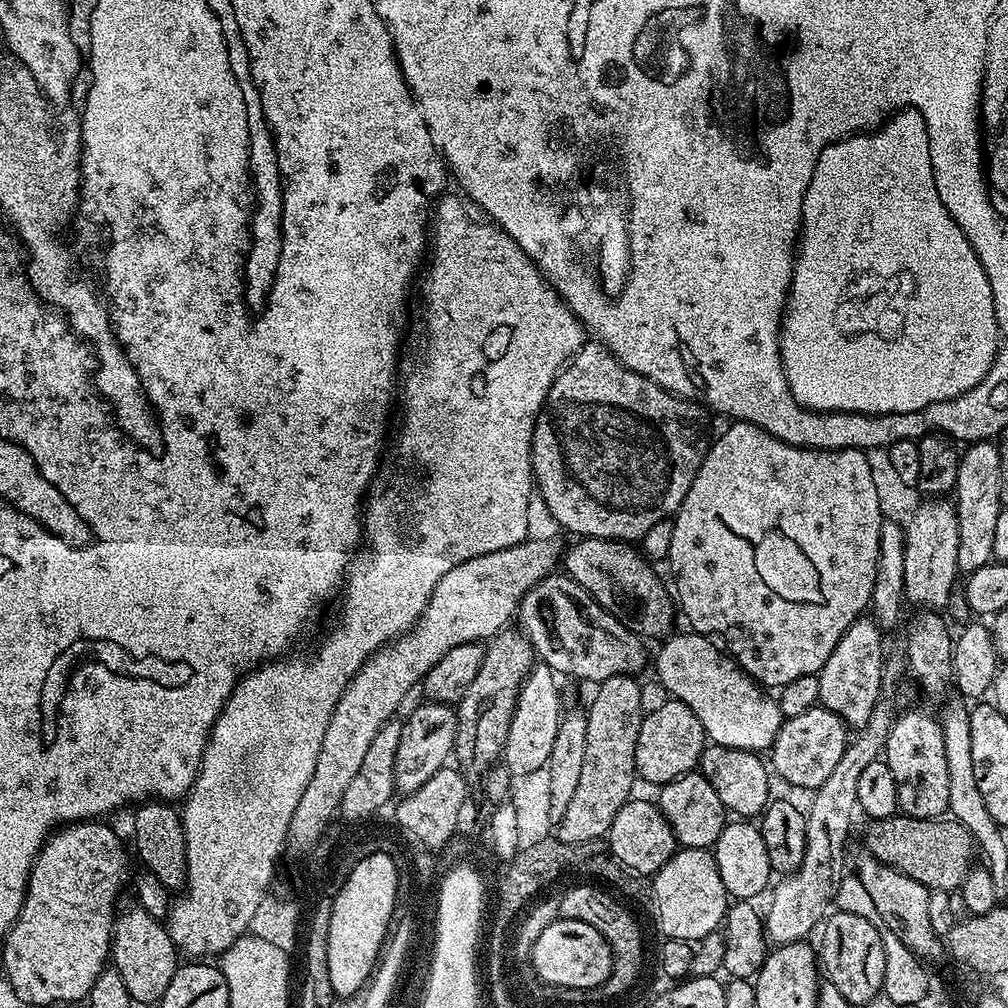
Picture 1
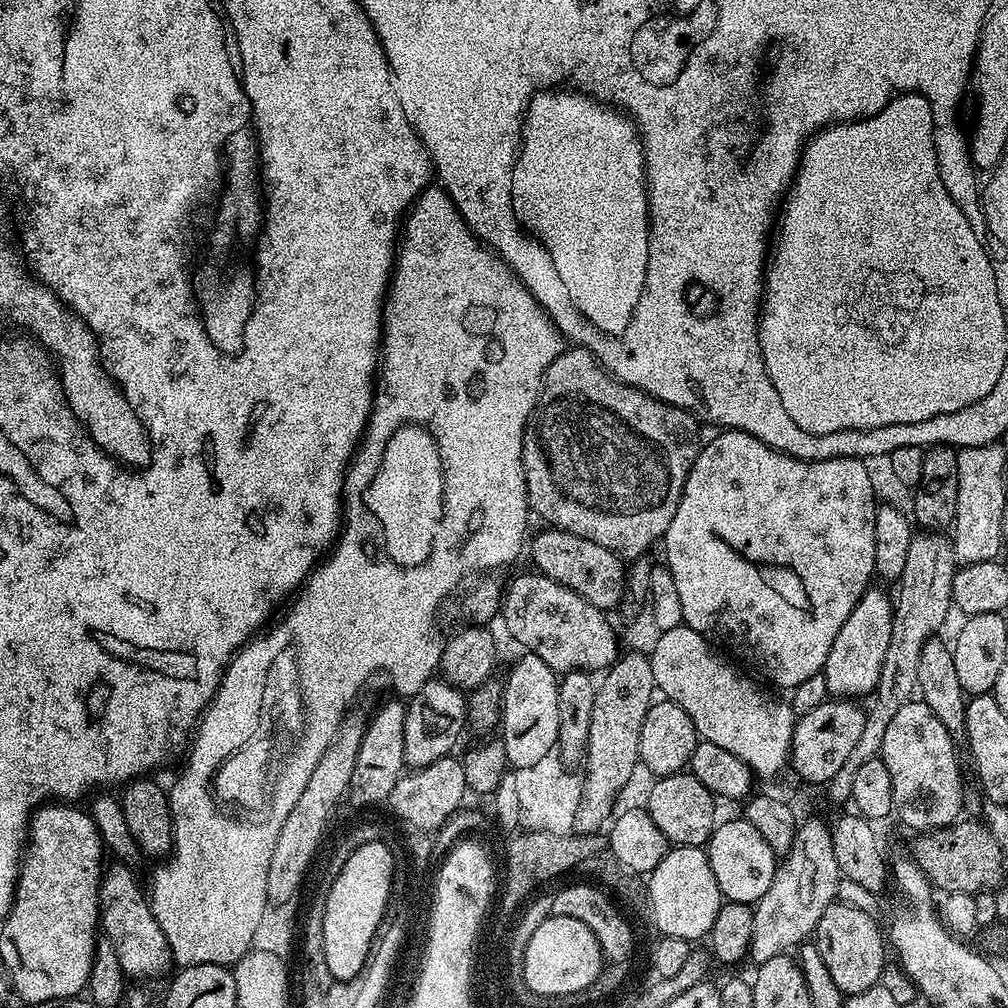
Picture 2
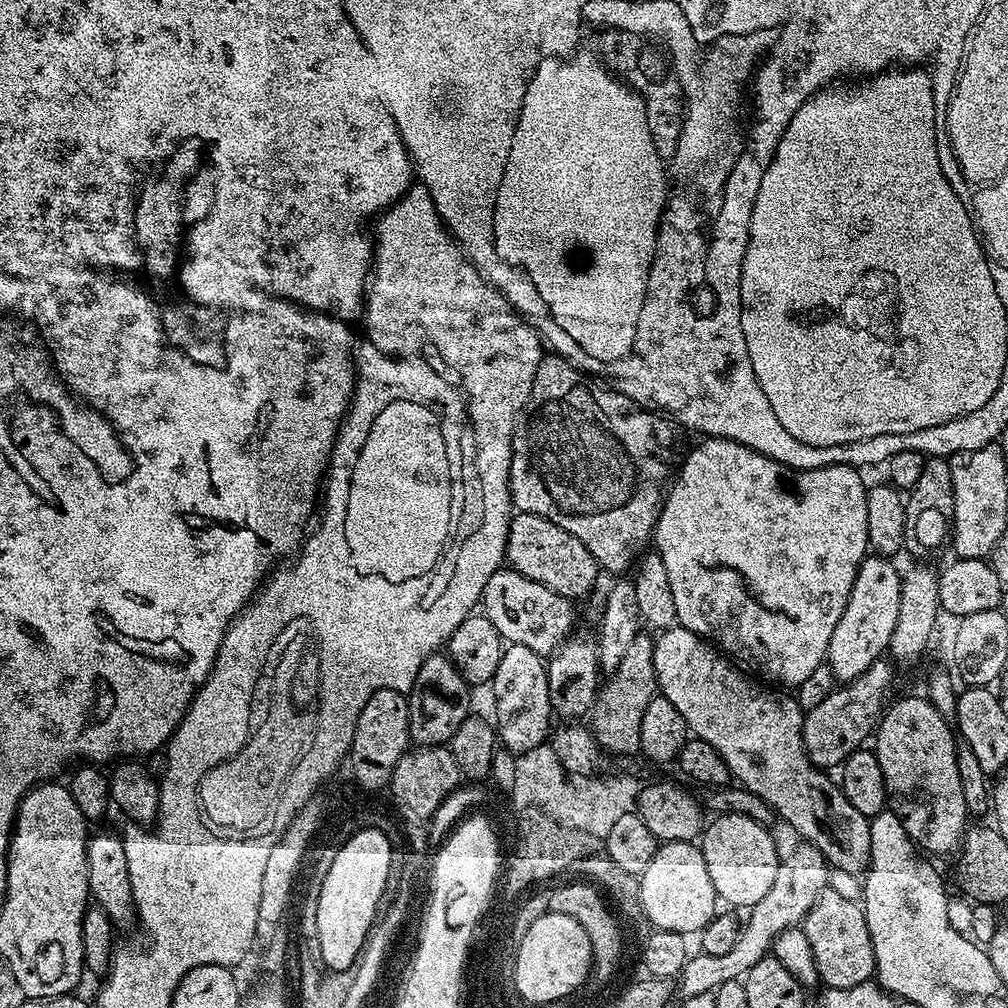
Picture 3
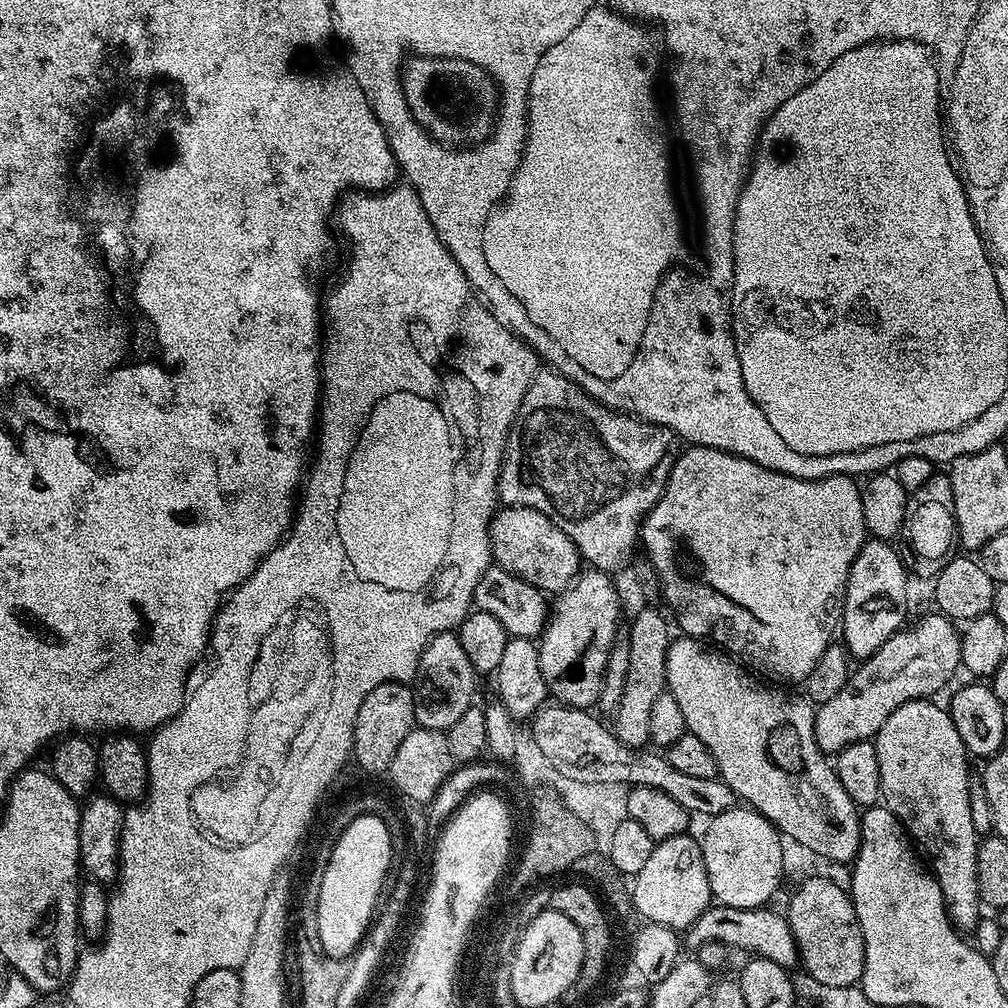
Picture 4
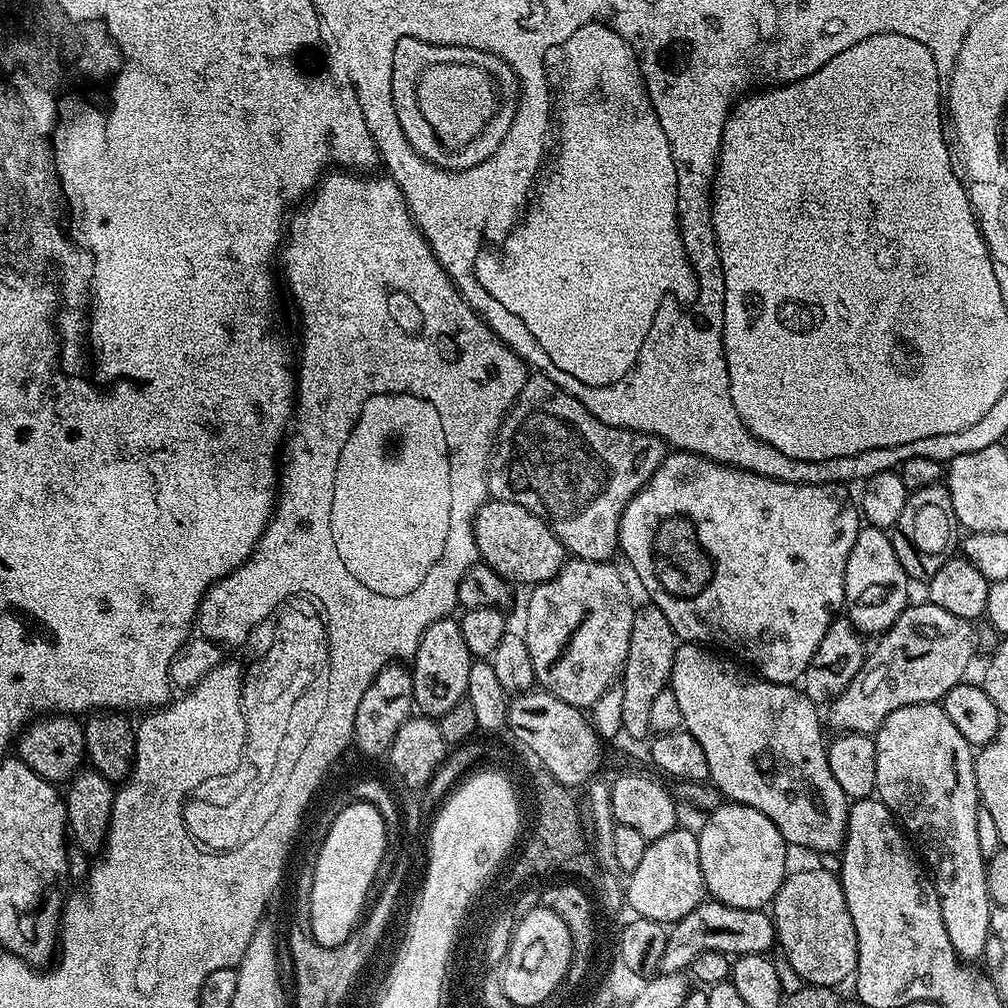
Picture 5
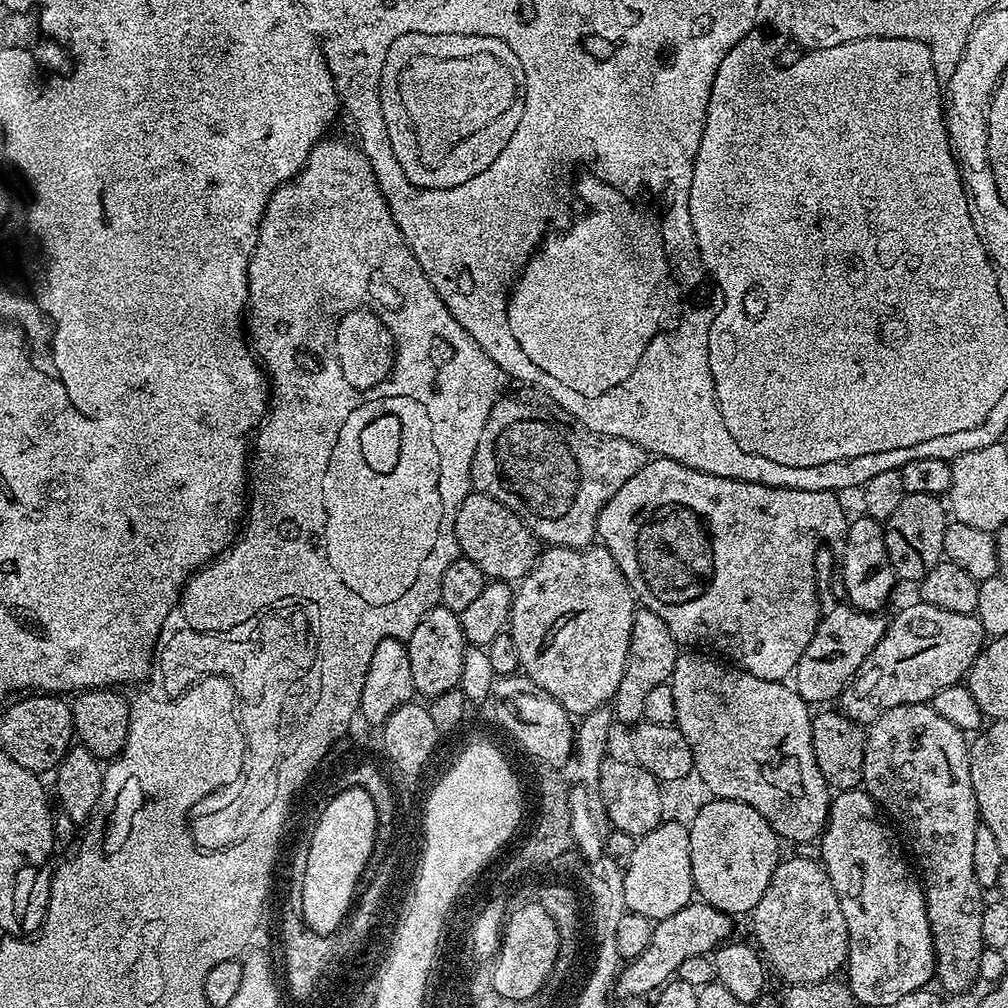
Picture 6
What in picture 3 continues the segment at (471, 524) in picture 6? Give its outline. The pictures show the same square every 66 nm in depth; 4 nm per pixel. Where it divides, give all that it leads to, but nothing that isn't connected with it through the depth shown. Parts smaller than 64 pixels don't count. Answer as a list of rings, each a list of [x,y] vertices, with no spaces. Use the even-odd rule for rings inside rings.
[[[516,512],[513,515],[512,521],[508,523],[508,541],[504,554],[507,567],[534,582],[542,582],[542,586],[554,590],[554,594],[565,596],[573,602],[590,595],[596,579],[602,576],[600,565],[590,550],[586,550],[586,546],[574,538],[574,534],[562,530],[562,526],[554,526],[554,522],[538,514]]]

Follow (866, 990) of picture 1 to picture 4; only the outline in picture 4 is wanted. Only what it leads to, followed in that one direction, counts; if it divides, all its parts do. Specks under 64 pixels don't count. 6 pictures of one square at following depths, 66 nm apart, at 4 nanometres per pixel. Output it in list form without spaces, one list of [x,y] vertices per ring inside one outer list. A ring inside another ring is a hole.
[[[813,874],[797,886],[788,904],[786,919],[800,951],[800,964],[808,971],[808,980],[822,982],[822,986],[859,985],[866,962],[866,946],[847,891],[822,875]]]

